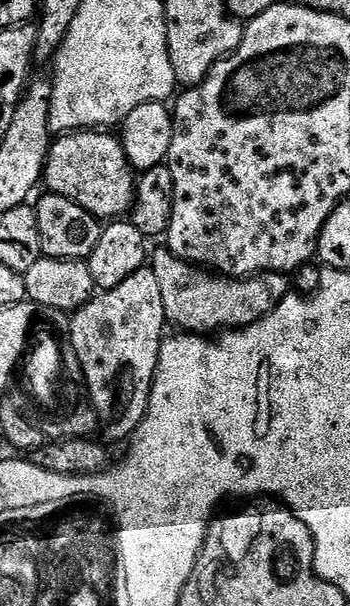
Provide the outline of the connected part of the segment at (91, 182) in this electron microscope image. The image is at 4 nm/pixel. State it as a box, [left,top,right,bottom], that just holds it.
[42,131,137,219]

